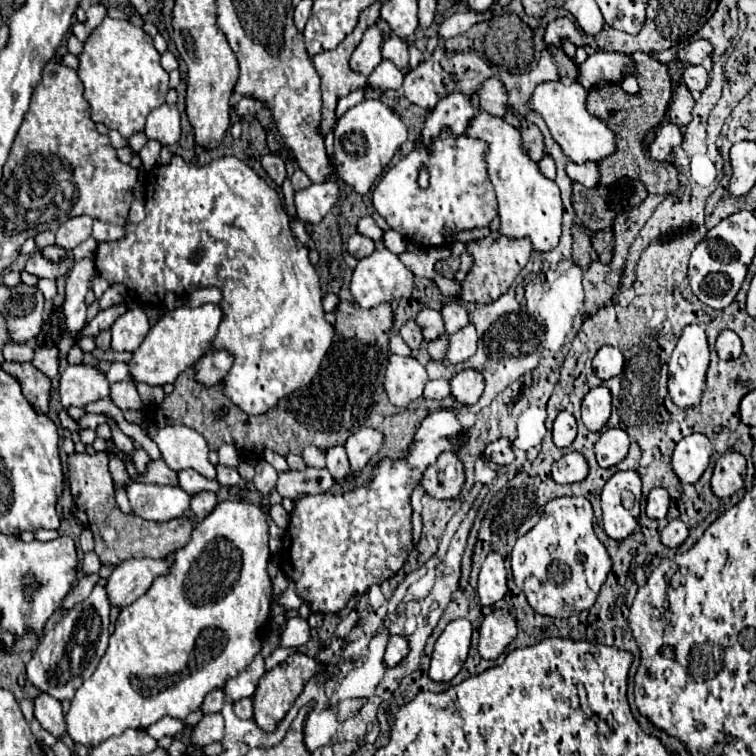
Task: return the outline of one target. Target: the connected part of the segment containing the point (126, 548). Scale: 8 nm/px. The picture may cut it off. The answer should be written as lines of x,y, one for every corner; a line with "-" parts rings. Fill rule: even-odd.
106,453
70,455
68,457
68,485
70,485
70,493
76,499
76,505
80,505
84,513
88,515
88,527
94,533
94,541
96,541
94,551
98,553
102,565
118,565
132,557
160,559
160,557
174,553
182,545
186,545
190,539
190,531
194,527
194,521
190,519
172,519
172,521
156,523
156,521
144,521
142,517
136,517
136,515
124,515
118,509
114,501
114,483
108,471

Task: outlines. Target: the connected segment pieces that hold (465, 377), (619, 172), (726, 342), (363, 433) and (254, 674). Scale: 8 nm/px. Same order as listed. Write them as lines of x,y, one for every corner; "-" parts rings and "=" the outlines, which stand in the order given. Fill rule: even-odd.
462,369
450,379
450,389
460,403
474,405
484,391
484,375
476,369
=
634,52
632,58
636,64
636,80
639,84
640,91
636,95
630,95
622,91
620,85
606,85
600,89
592,89
586,99
588,111
602,119
618,139
618,151
612,157
606,157
600,161
600,183
610,185
616,179
630,177
630,179
640,179
650,193
658,195
670,195
680,187
678,183
670,183
664,171
664,165
654,163
652,157
648,157
648,149
644,147
644,139
650,133
652,127
656,127
668,107
668,99
672,97
670,89
670,75
666,65
662,65
658,59
654,59
650,54
=
722,331
716,341
716,351
720,359
738,359
742,353
742,341
734,331
=
360,429
358,433
354,433
352,437
348,437
346,441
346,453
350,459
350,467
354,473
360,473
366,463
380,453
384,445
384,435
378,429
=
258,653
254,657
254,661
244,669
240,671
234,679
228,679
226,685
224,685
224,693
232,699
232,701
240,701
240,699
246,699
246,697
252,697
258,689
258,681
260,677
266,673
266,667
264,667
264,657

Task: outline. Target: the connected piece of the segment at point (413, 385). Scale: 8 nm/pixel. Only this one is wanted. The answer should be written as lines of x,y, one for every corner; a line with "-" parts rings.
390,355
384,375
384,389
396,407
404,407
410,401
422,397
428,381
426,369
414,357

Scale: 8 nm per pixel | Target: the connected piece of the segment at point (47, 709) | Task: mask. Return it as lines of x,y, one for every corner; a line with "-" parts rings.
40,693
34,701
34,707
36,707
34,715
40,721
40,725
60,739
66,733
66,721
64,721
64,711
60,701
48,693

